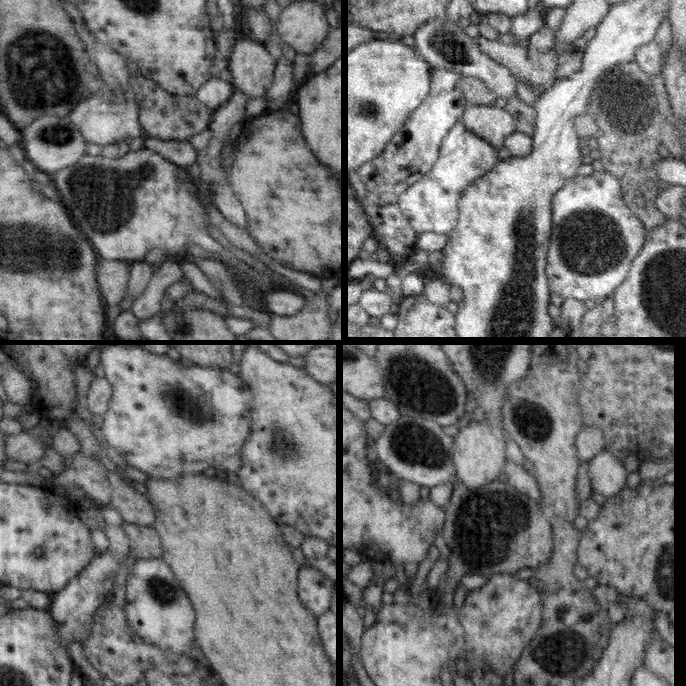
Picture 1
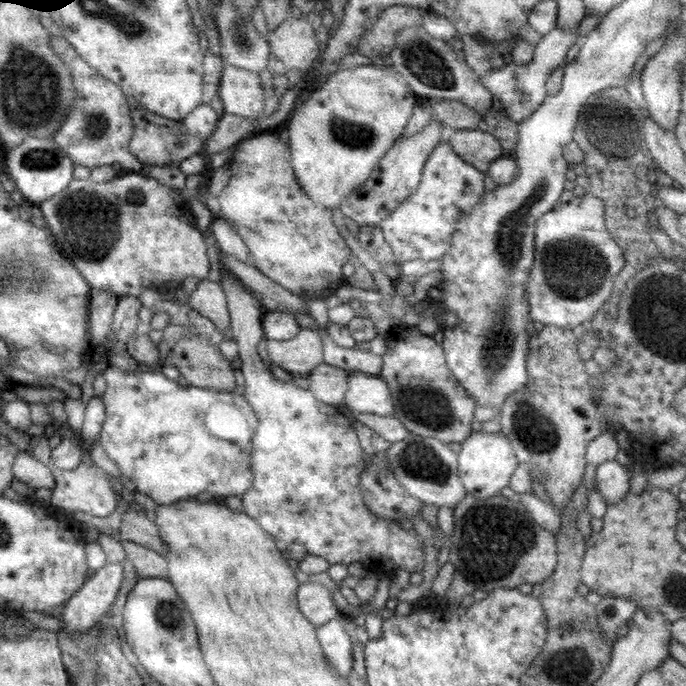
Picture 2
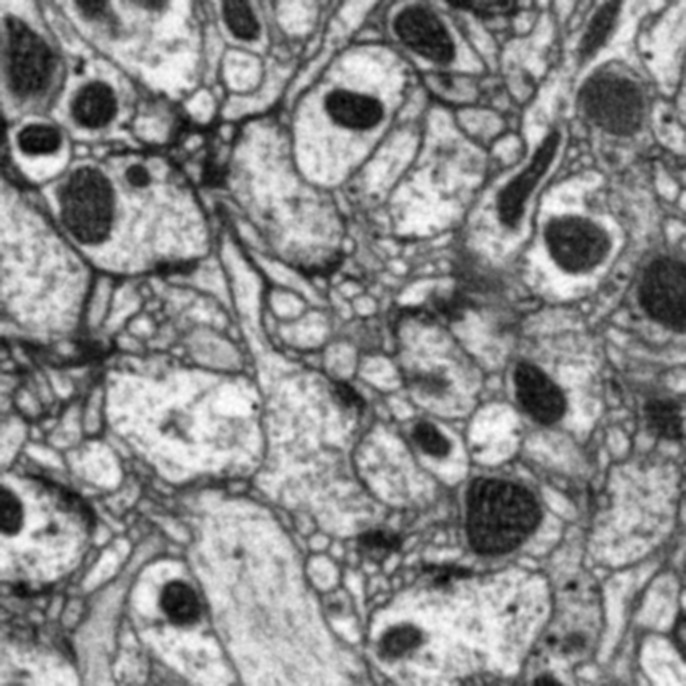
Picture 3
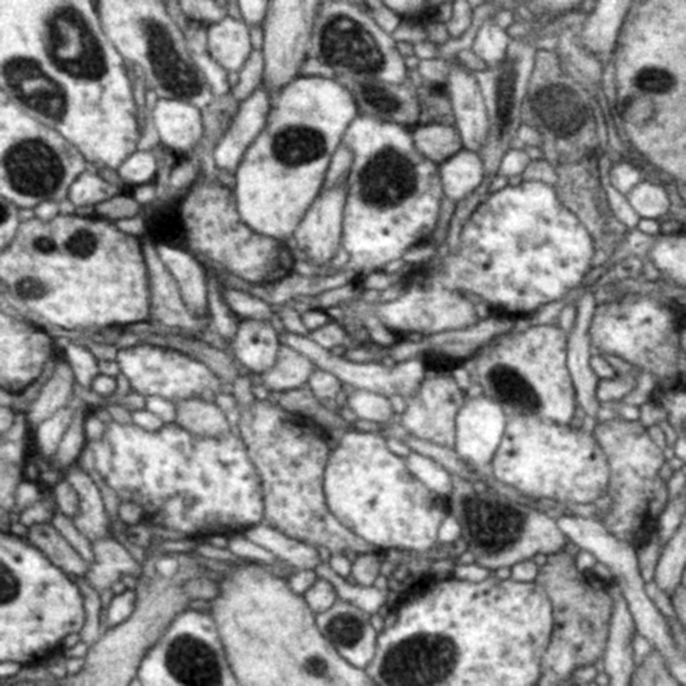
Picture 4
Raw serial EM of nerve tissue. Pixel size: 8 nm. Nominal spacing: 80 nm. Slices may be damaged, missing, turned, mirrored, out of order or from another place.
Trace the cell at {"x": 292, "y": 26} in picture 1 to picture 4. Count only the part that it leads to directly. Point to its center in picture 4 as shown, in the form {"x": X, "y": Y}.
{"x": 228, "y": 42}

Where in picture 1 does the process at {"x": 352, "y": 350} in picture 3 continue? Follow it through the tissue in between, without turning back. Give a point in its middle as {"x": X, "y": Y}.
{"x": 322, "y": 363}

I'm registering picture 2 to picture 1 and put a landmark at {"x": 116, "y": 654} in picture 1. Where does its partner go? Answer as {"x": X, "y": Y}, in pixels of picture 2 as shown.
{"x": 117, "y": 675}

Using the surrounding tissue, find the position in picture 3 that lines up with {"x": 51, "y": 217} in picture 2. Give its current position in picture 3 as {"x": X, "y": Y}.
{"x": 53, "y": 197}

